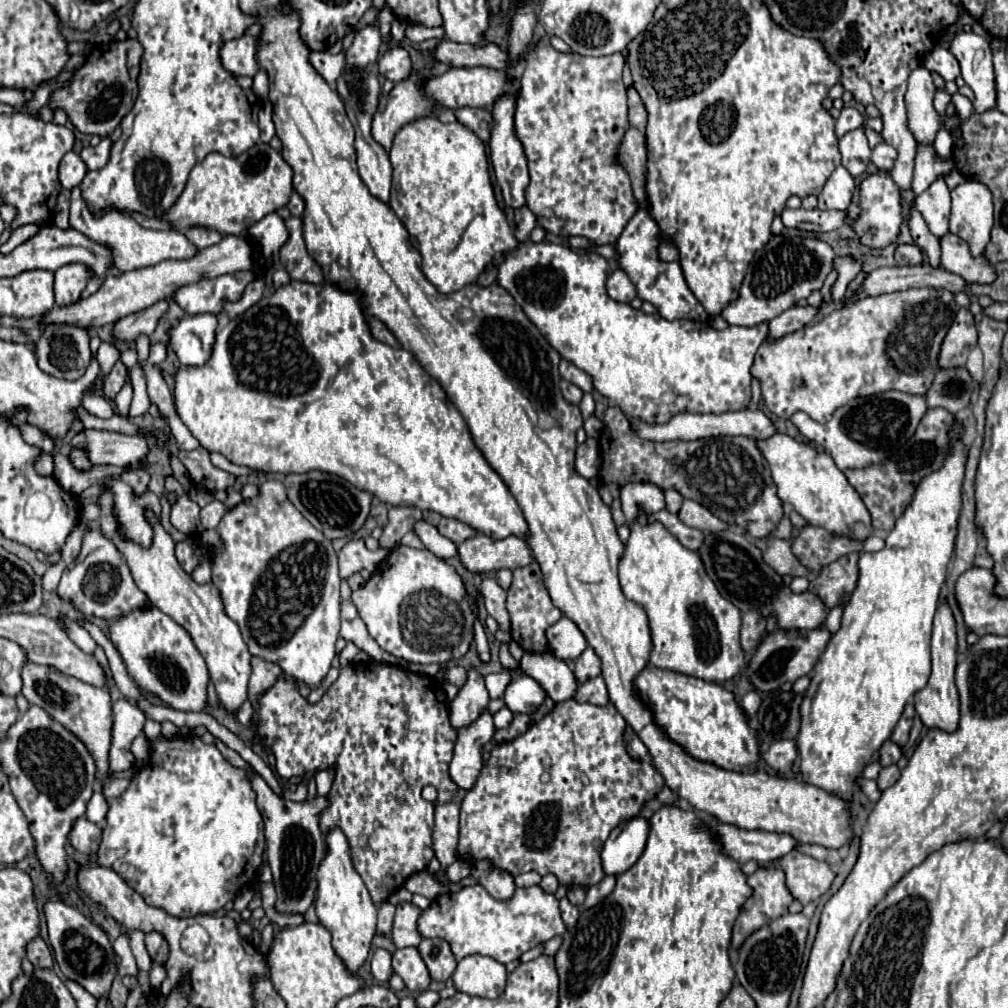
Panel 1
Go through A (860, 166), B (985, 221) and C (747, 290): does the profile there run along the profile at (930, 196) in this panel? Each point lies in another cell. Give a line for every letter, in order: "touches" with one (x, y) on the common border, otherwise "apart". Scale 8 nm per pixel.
A: apart
B: touches (949, 211)
C: apart

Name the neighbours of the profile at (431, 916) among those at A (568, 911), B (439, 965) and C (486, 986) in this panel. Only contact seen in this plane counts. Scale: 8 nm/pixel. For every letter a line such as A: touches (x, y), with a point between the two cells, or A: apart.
A: touches (561, 915)
B: touches (446, 941)
C: touches (484, 954)

